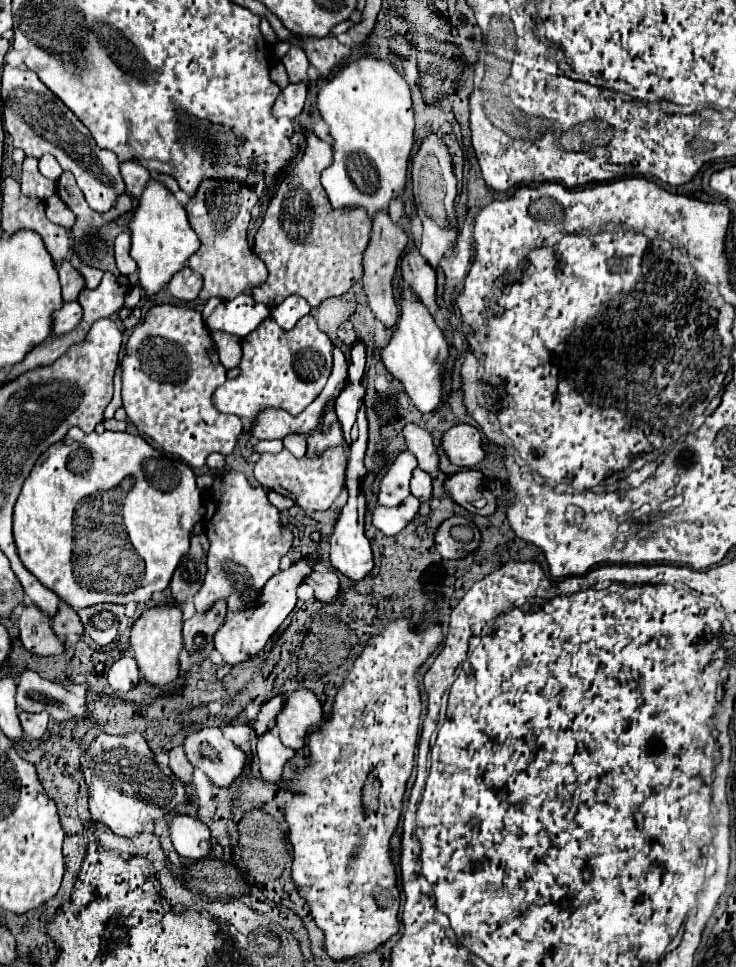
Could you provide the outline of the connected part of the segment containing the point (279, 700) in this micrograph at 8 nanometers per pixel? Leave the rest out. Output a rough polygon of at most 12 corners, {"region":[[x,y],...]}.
{"region":[[282,695],[266,701],[248,721],[258,737],[276,725]]}

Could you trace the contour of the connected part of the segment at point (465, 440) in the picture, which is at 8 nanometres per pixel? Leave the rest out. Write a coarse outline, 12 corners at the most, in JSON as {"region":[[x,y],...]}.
{"region":[[472,425],[442,435],[452,465],[474,467],[484,459],[482,435]]}

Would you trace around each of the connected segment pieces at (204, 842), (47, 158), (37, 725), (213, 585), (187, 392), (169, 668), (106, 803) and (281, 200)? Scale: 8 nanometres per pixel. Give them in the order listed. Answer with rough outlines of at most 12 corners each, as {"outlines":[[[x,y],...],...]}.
{"outlines":[[[190,815],[168,819],[178,855],[202,859],[210,853],[208,827]],[[52,155],[38,159],[44,177],[56,181],[62,175],[60,163]],[[20,713],[26,739],[40,739],[48,713]],[[240,471],[202,491],[196,611],[248,609],[292,547]],[[154,305],[134,327],[122,405],[192,469],[232,453],[236,415],[200,311]],[[182,609],[144,611],[130,629],[140,673],[178,679]],[[96,735],[80,757],[90,819],[142,833],[188,799],[180,747]],[[306,131],[254,237],[274,307],[318,307],[362,277],[372,219],[320,185],[332,147]]]}

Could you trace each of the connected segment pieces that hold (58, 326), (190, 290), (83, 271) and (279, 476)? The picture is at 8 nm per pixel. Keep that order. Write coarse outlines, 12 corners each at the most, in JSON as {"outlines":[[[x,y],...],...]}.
{"outlines":[[[70,301],[52,315],[52,333],[72,331],[80,323],[82,307]],[[190,267],[168,281],[168,291],[180,301],[198,297],[200,275]],[[76,257],[70,263],[84,275],[86,289],[96,289],[104,273],[100,269],[90,269]],[[344,447],[296,459],[262,453],[254,477],[302,509],[330,509],[344,489]]]}

